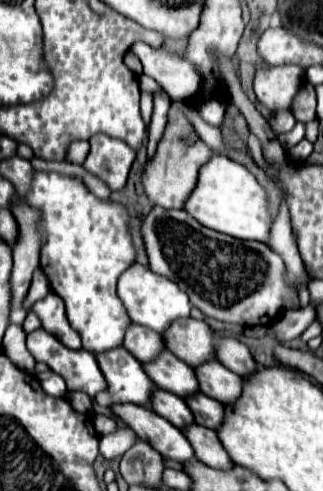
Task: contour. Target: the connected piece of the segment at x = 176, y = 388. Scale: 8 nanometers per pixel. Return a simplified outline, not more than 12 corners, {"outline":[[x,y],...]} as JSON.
{"outline":[[170,350],[148,370],[158,388],[180,398],[200,392],[196,372]]}

